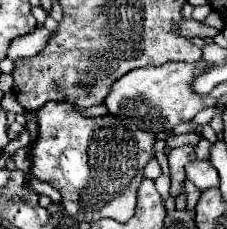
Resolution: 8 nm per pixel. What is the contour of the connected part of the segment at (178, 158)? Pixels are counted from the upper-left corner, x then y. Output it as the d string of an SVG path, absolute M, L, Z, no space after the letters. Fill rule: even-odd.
M184 146L184 148L174 148L168 152L168 166L170 166L170 176L172 176L172 186L170 186L170 196L176 198L182 192L182 184L186 180L184 176L184 166L186 162L194 160L194 146Z

